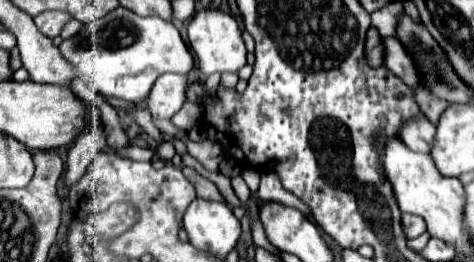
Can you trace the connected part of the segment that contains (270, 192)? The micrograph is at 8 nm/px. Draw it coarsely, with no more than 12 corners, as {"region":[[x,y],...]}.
{"region":[[275,172],[261,176],[257,194],[267,202],[283,202],[309,214],[301,200],[297,200],[281,186]]}

